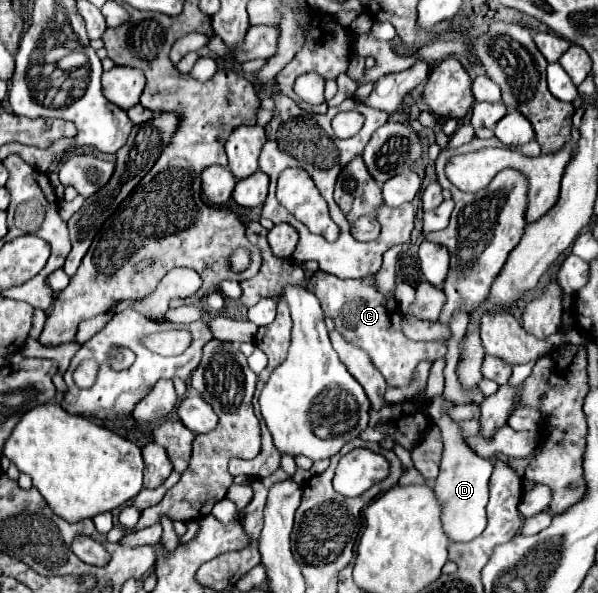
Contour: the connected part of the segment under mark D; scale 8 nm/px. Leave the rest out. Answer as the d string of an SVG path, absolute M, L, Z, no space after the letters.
M443 398L441 418L437 420L437 428L441 430L441 442L443 442L443 458L441 458L439 476L435 480L435 494L441 502L447 504L447 506L443 506L441 520L443 520L443 530L449 536L449 540L451 542L469 542L469 540L477 538L487 526L487 516L485 516L485 506L487 506L487 498L489 498L487 482L493 472L493 462L481 458L479 454L475 454L471 450L471 446L465 442L459 422L455 422L449 416L451 408L455 408L455 404Z

